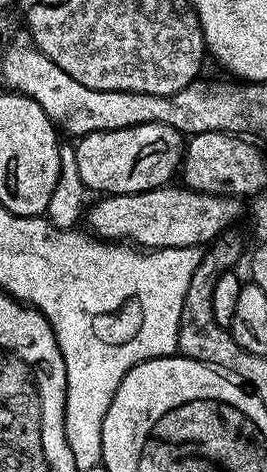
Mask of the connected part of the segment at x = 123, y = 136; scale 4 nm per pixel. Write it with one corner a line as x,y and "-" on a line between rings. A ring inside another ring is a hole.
145,123
124,129
111,131
97,131
81,136
74,147
76,153
76,166
80,169
80,181
84,181
87,192
99,191
99,196
107,195
135,195
151,191
157,187
165,187
170,179
179,174
184,154
183,132
172,129
168,125
159,123

